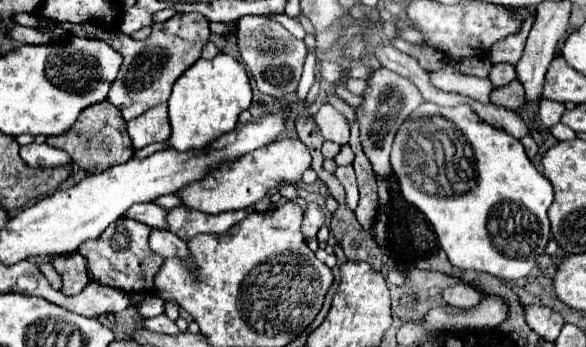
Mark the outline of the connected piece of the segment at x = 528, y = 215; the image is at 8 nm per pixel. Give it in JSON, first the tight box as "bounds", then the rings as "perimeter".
{"bounds":[406,104,554,280],"perimeter":[[[424,104],[422,112],[446,116],[446,120],[454,120],[462,130],[476,154],[478,184],[466,196],[434,198],[422,196],[422,192],[408,192],[406,200],[426,214],[452,266],[486,272],[500,280],[524,278],[534,268],[536,258],[544,252],[550,240],[546,210],[554,200],[552,184],[530,162],[520,140],[490,128],[490,124],[482,122],[470,106],[442,108]]]}

